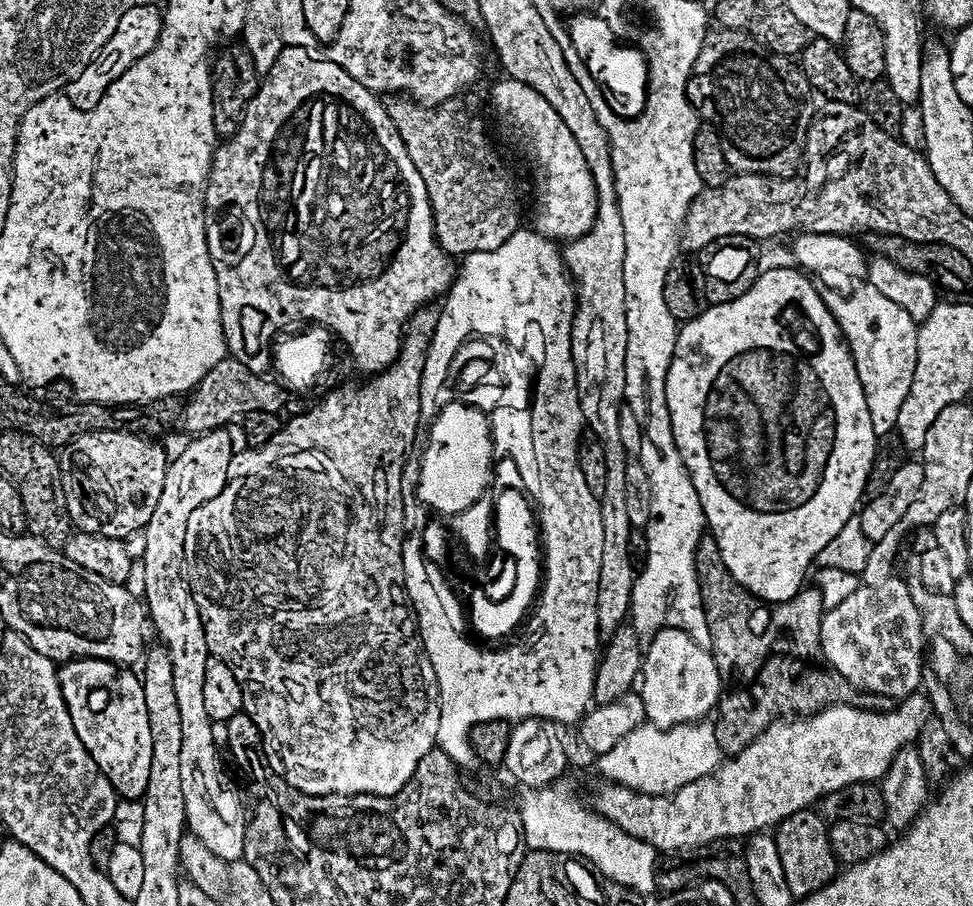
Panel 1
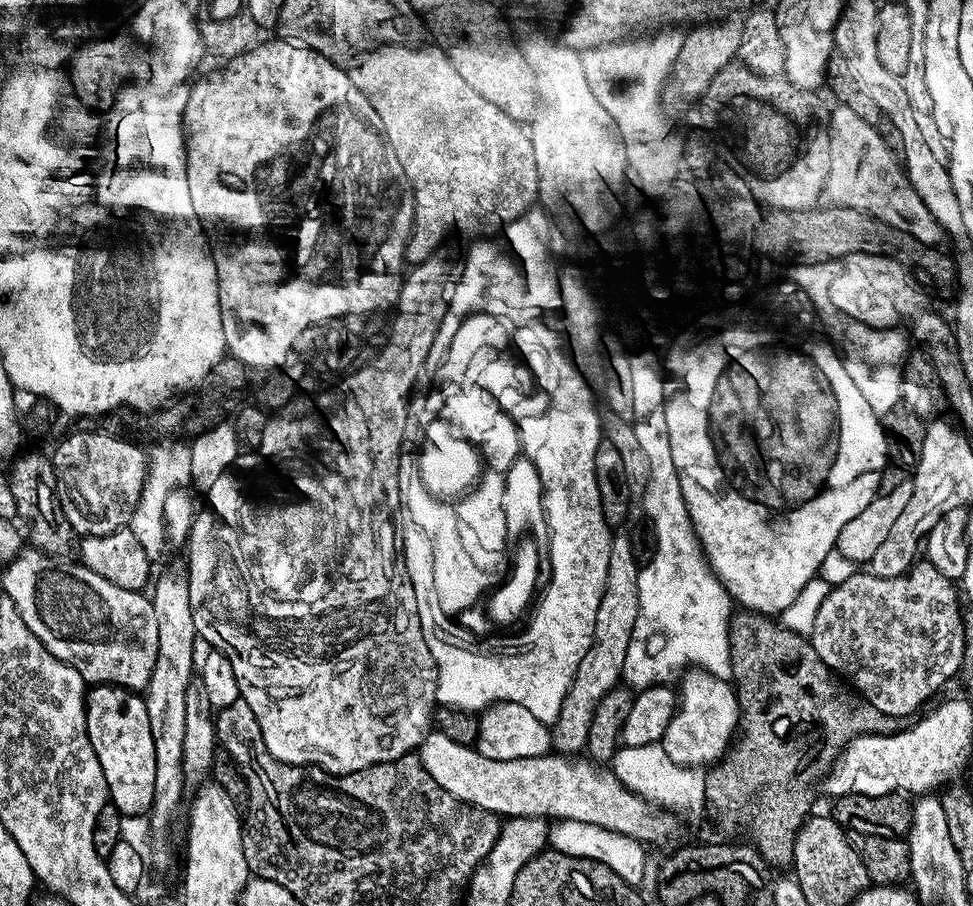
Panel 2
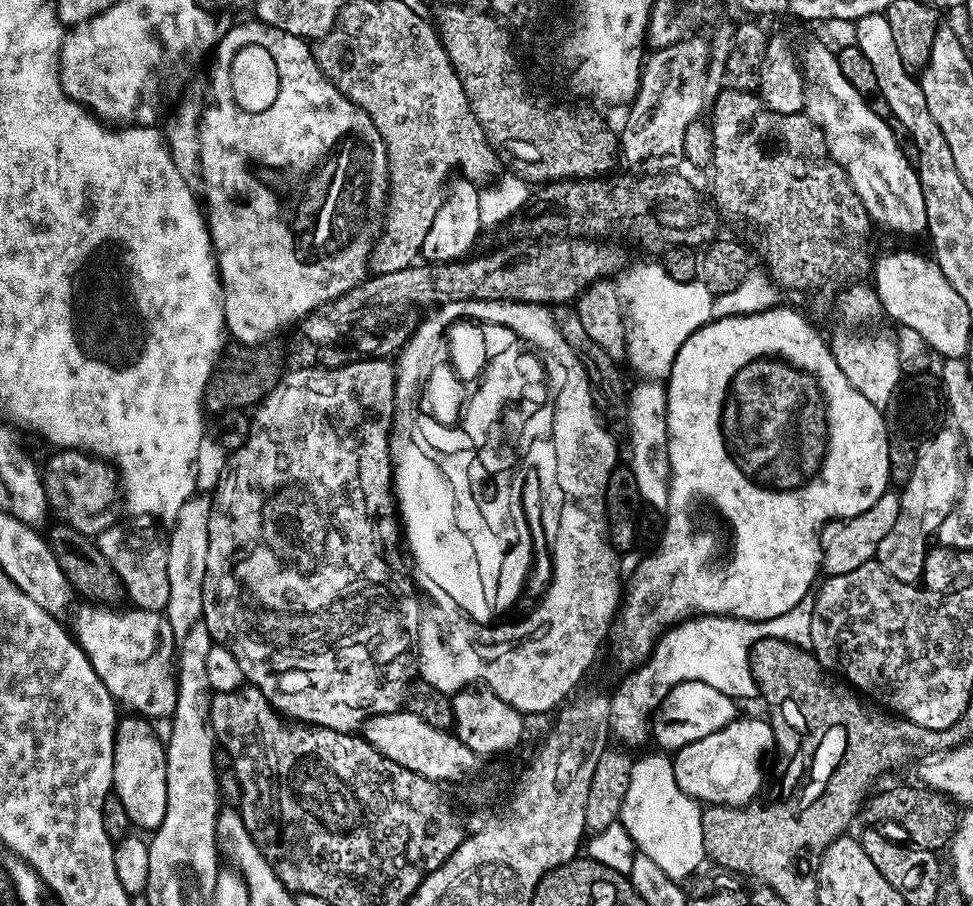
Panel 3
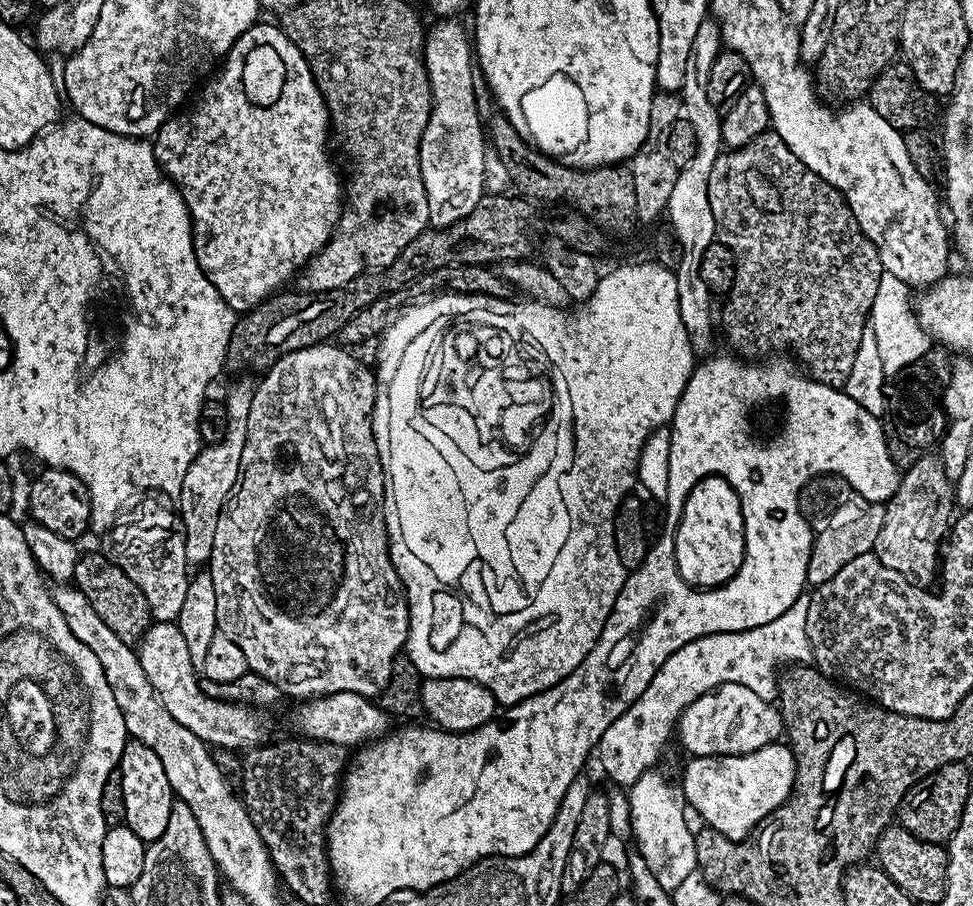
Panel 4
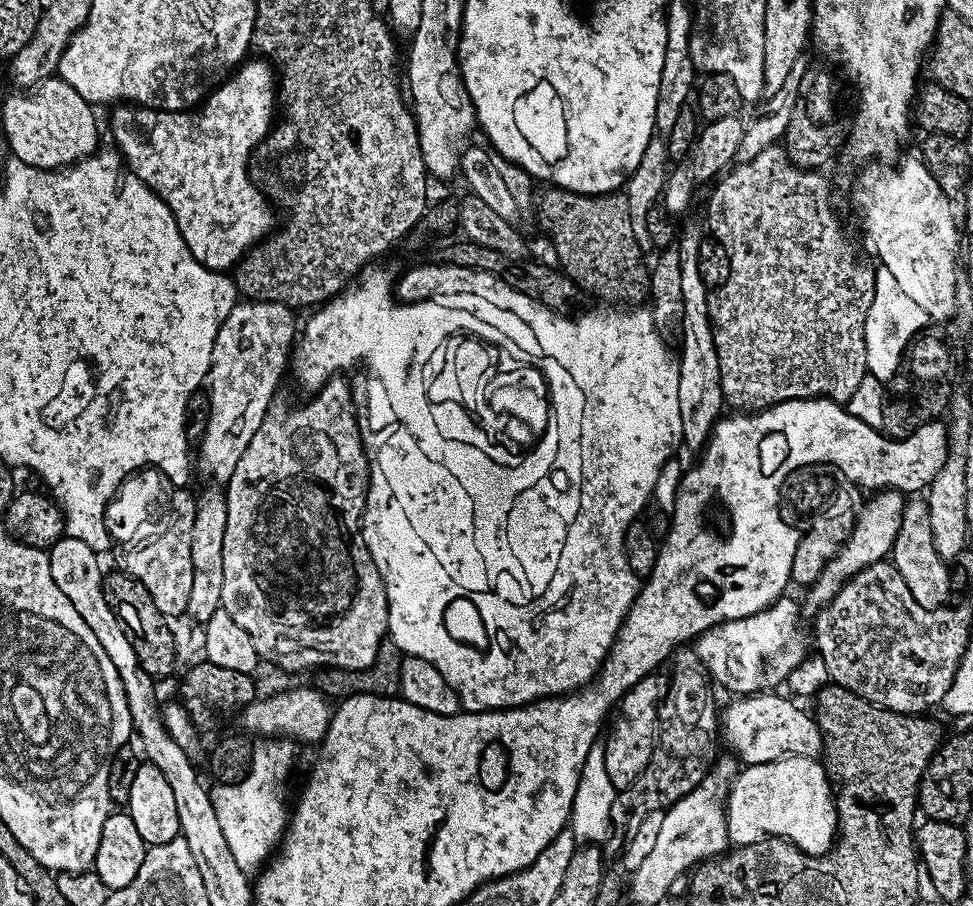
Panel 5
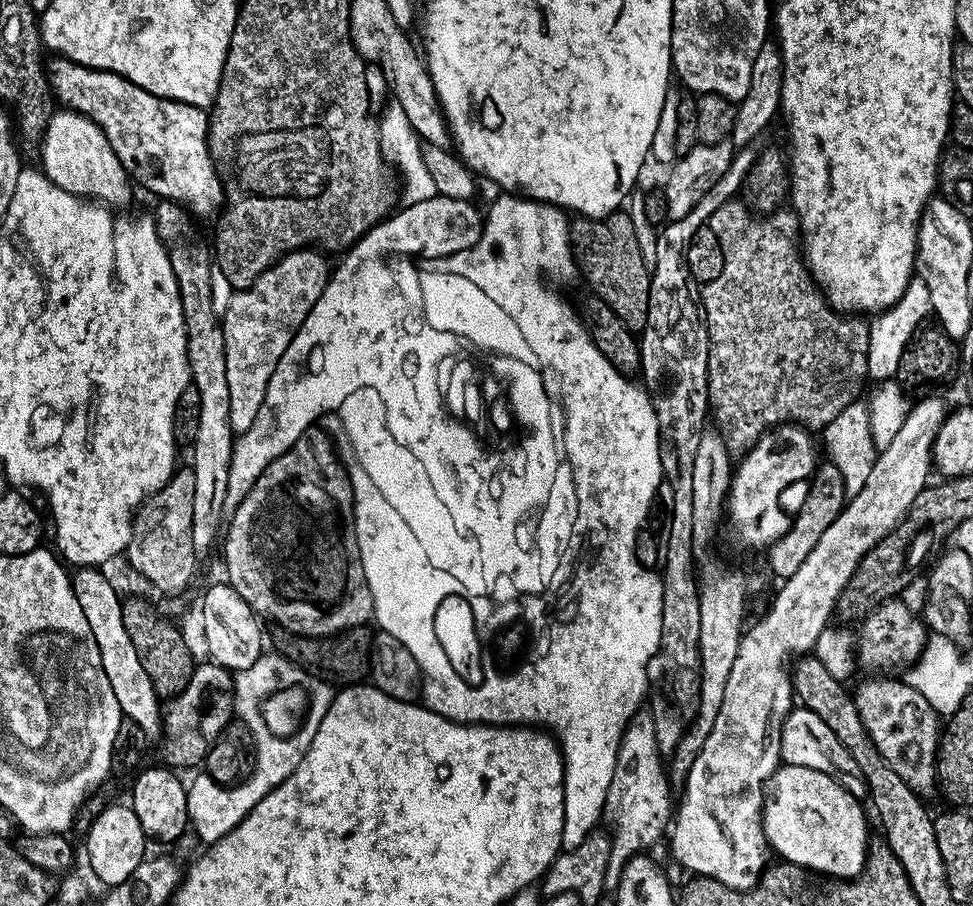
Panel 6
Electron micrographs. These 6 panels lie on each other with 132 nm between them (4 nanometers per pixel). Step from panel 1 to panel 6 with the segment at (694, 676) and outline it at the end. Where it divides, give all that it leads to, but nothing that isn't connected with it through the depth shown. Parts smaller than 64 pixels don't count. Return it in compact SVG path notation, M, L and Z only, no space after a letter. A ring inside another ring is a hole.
M784 764L776 769L764 798L764 833L781 861L811 868L828 878L855 878L868 861L868 820L861 801L827 772Z

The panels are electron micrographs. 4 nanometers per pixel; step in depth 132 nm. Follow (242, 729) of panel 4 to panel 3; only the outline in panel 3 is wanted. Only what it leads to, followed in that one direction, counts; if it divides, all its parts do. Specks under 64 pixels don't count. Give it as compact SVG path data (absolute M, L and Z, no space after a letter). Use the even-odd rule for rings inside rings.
M81 605L76 621L70 624L71 631L113 700L145 718L171 717L176 705L174 661L178 638L170 630L168 617L135 606Z

